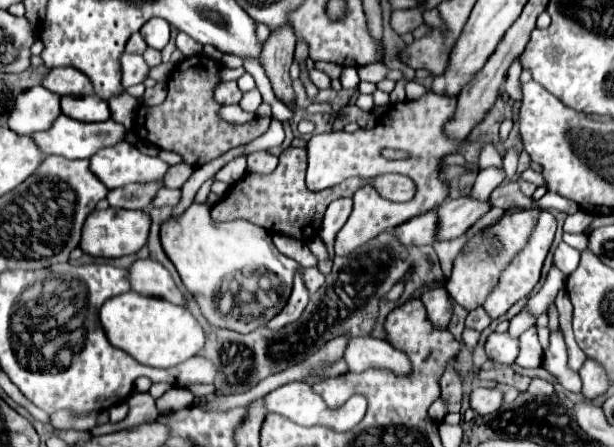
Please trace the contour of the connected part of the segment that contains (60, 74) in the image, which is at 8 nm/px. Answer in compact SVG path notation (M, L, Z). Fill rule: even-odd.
M73 67L51 69L47 79L43 79L43 87L47 87L57 95L73 95L73 97L95 95L91 79Z

